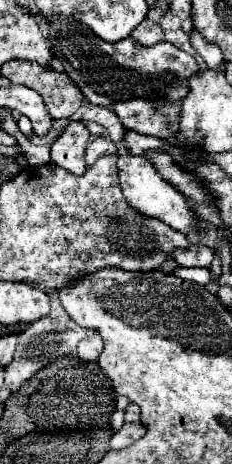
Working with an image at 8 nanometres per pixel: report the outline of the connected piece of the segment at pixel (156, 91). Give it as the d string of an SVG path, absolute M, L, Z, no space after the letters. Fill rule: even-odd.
M58 18L50 22L52 52L62 60L66 74L80 88L84 98L94 106L114 106L130 98L166 98L170 102L182 102L190 90L190 78L200 70L194 56L178 50L170 42L156 46L140 46L134 38L124 42L100 42L92 30L74 18Z

